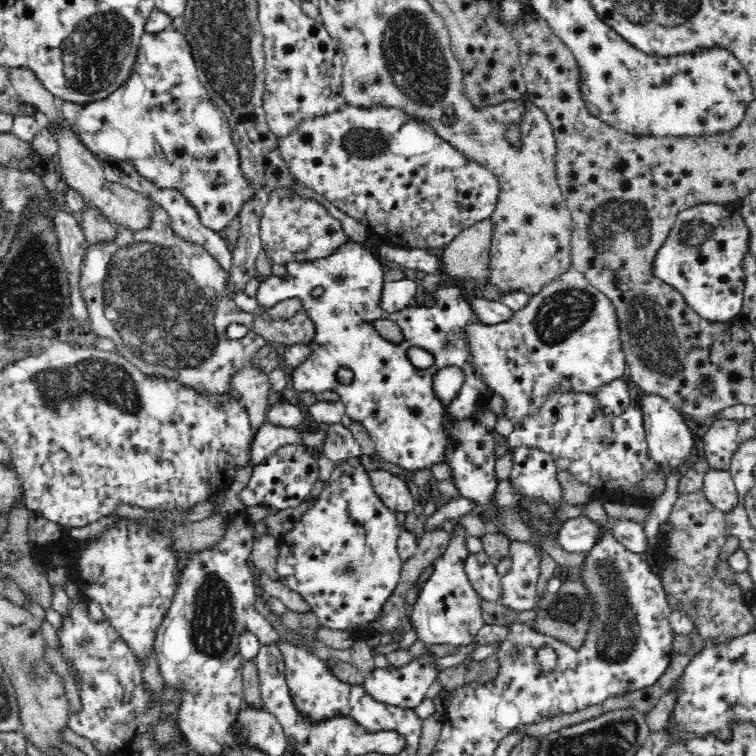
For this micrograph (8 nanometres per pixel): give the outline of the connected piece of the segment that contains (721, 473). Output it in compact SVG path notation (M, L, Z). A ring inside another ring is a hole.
M712 466L708 472L704 472L702 492L716 508L725 513L734 506L737 498L735 482L731 478L729 470L714 469Z

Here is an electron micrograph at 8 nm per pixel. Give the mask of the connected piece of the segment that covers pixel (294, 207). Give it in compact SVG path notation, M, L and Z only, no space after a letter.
M295 181L295 187L294 185L275 185L271 189L271 195L263 209L259 233L263 249L272 258L272 261L284 266L291 261L310 261L330 256L335 248L349 240L341 218L333 214L333 210L330 210L326 202L322 201L315 192L310 193L305 185L297 181Z

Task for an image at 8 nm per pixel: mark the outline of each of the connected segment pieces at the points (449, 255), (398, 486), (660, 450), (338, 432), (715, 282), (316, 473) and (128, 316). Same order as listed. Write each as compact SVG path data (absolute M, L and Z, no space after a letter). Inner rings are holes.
M481 221L464 230L450 244L441 249L442 273L450 278L476 278L481 289L491 282L490 257L491 221Z
M384 469L372 470L368 476L375 494L391 511L407 513L413 509L414 496L401 477Z
M646 394L641 398L640 403L644 405L646 455L654 466L654 470L659 470L663 466L666 468L690 458L690 452L694 450L694 444L696 444L696 436L690 430L690 426L686 424L682 412L677 411L669 400L658 395Z
M341 422L331 424L326 431L325 456L334 461L335 466L350 458L359 458L362 450L350 430Z
M742 199L727 201L726 203L716 201L703 201L692 205L691 208L682 210L675 221L675 226L670 232L669 239L662 245L657 256L657 276L668 284L674 285L689 305L694 308L700 316L708 320L728 320L741 313L745 303L746 270L744 261L749 255L750 226L741 216Z
M290 445L277 450L270 458L266 458L260 464L253 467L250 486L243 490L242 500L249 506L254 504L266 504L277 508L292 508L304 502L316 482L320 478L320 467L317 457L313 458L304 447Z
M158 205L157 219L154 222L154 228L150 228L148 232L130 232L118 229L120 236L118 242L110 245L90 246L89 254L85 258L85 262L81 267L81 278L79 280L80 288L86 301L90 313L90 328L96 335L100 337L110 338L116 345L118 354L122 355L127 361L137 366L146 376L156 375L162 376L164 379L172 379L176 383L182 384L184 387L190 388L196 395L202 395L202 398L210 399L215 406L226 406L232 402L238 402L245 410L244 402L241 400L241 393L237 392L236 384L233 384L234 377L238 372L251 367L260 361L260 351L268 344L266 338L254 331L252 326L252 316L250 313L244 312L232 300L231 291L226 283L226 274L222 269L217 258L209 252L204 245L198 242L190 241L190 238L182 237L178 230L174 229L174 219L171 218L170 213ZM232 322L236 324L246 324L248 326L248 334L241 340L234 340L227 334L227 328Z

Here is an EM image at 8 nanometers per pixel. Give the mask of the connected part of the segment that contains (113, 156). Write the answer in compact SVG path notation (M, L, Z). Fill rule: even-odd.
M169 27L168 29L162 29L158 32L146 32L142 37L137 63L134 65L133 74L126 81L123 87L120 87L112 95L108 96L104 100L99 100L97 103L92 103L86 106L74 104L68 101L63 102L63 114L65 120L69 121L69 124L73 125L73 128L77 129L77 133L84 140L85 145L95 154L100 154L100 160L103 163L110 163L112 160L122 160L124 162L130 161L132 166L142 175L144 178L151 180L154 185L161 186L162 188L177 188L178 191L186 194L186 198L190 198L194 206L198 208L198 213L200 214L200 219L206 227L211 230L224 232L226 228L230 227L230 224L238 222L241 218L242 212L246 207L254 202L254 199L258 196L257 183L254 180L250 180L248 176L245 175L244 164L242 164L242 157L239 149L237 148L237 143L234 140L233 132L230 126L226 124L226 118L222 116L223 110L214 104L212 96L207 91L205 84L197 75L197 66L195 63L195 58L193 55L193 48L190 46L188 40L185 37L185 31L175 29L174 27ZM156 142L163 148L167 159L161 161L154 151L154 145Z

